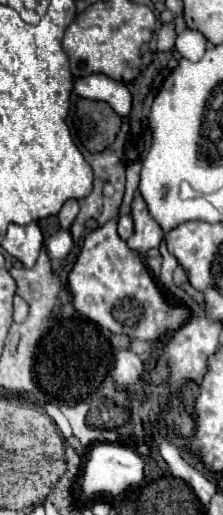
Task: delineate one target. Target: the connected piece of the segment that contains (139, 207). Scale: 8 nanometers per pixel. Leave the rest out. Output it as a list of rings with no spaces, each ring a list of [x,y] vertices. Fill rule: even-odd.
[[[136,194],[132,202],[132,218],[134,218],[134,234],[126,240],[126,244],[132,252],[144,258],[148,250],[160,244],[164,232],[160,232],[160,228],[156,228],[156,222],[148,216],[148,208],[144,208],[144,200],[140,200],[140,194]]]

